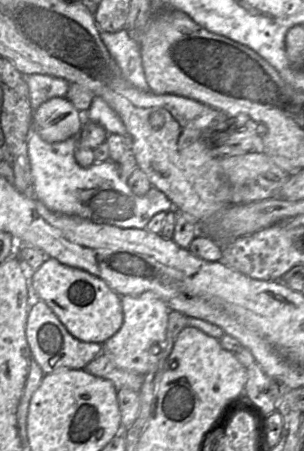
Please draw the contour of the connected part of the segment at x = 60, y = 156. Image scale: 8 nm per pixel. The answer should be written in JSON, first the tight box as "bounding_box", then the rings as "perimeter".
{"bounding_box":[27,126,172,229],"perimeter":[[[32,126],[29,131],[27,151],[35,198],[49,210],[75,215],[97,224],[144,229],[155,214],[172,209],[169,198],[154,186],[142,196],[135,195],[122,179],[118,165],[111,160],[95,162],[87,168],[79,166],[74,158],[76,137],[48,143],[41,139]]]}

